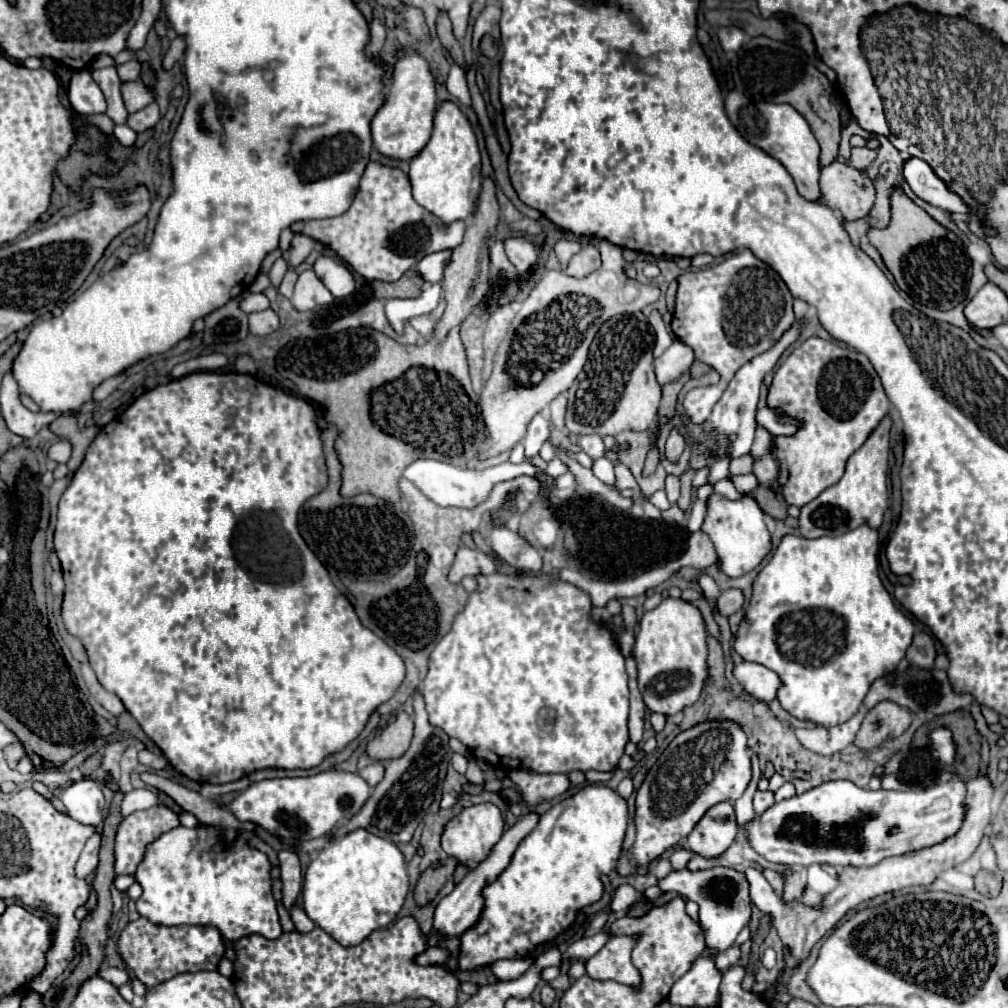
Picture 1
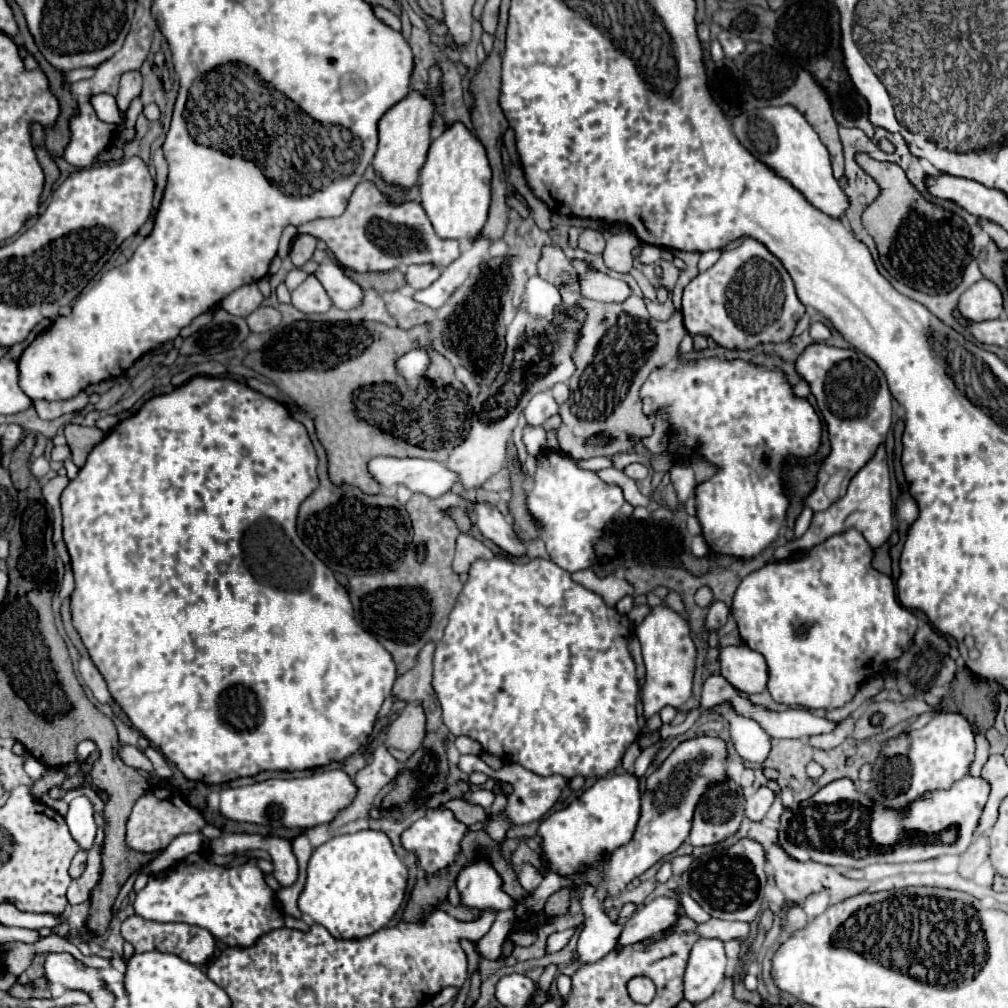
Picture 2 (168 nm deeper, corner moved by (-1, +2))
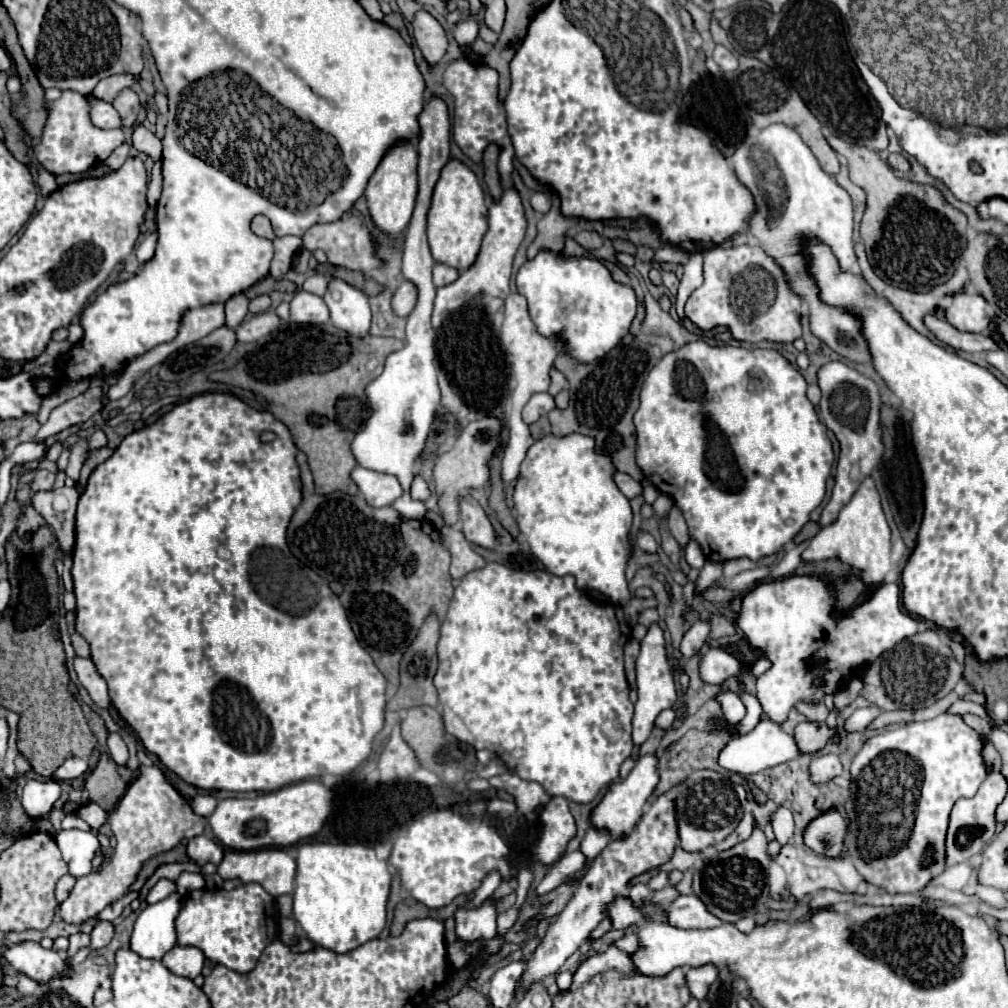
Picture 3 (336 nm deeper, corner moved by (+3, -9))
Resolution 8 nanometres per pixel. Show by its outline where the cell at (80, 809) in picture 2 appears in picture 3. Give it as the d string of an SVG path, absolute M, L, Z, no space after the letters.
M60 831L56 835L58 849L62 851L62 859L68 863L68 873L72 877L84 877L92 871L92 857L100 849L98 837L92 831Z

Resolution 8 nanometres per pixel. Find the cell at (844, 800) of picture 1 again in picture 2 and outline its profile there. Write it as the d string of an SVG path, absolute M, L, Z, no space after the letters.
M966 776L946 790L924 792L906 808L886 808L868 794L858 792L850 778L840 778L782 812L778 844L798 862L814 860L846 868L866 868L874 862L920 862L944 854L962 854L972 842L972 832L988 792L986 780Z

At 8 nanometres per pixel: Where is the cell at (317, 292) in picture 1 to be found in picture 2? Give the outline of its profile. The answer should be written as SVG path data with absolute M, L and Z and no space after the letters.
M310 274L294 292L292 292L292 306L300 312L312 314L312 312L326 312L332 306L332 300L328 298L326 290L318 282L314 274Z

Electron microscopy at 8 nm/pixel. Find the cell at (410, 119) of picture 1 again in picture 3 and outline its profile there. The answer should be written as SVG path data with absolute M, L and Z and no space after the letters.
M398 143L386 153L386 157L378 165L376 173L368 181L368 187L366 187L368 211L372 217L372 223L384 235L400 237L410 223L410 217L414 211L414 201L416 201L416 189L418 189L416 163L418 163L418 153L414 151L414 145L412 143Z

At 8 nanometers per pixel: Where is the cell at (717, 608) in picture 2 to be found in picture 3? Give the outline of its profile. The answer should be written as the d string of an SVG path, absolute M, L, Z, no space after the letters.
M696 621L682 637L680 641L680 653L684 659L690 659L692 655L700 653L706 637L710 635L710 625L708 623L702 623L702 621Z

